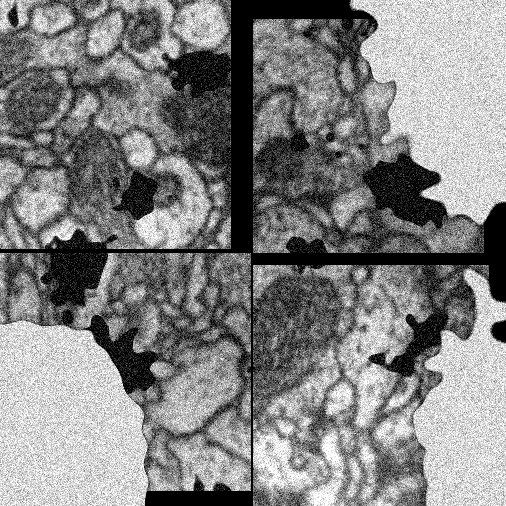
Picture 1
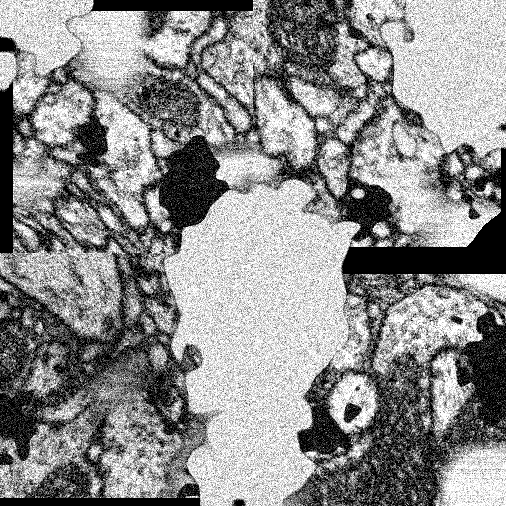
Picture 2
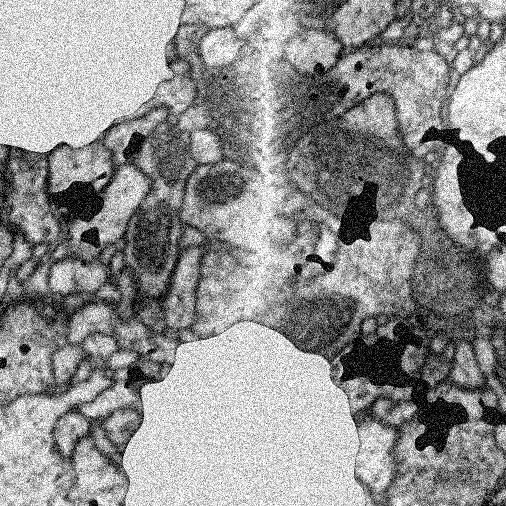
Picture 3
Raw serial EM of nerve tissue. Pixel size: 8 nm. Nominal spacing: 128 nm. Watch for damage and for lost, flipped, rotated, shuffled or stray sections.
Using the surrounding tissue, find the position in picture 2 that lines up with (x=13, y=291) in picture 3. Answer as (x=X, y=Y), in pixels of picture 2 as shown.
(x=140, y=242)

